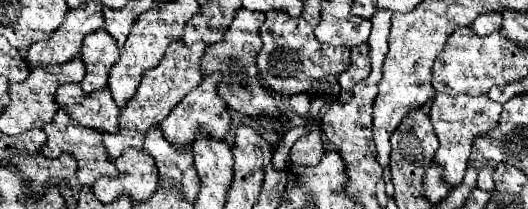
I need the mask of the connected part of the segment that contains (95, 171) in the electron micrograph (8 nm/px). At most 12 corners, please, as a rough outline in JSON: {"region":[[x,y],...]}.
{"region":[[58,110],[44,126],[42,154],[78,160],[78,180],[92,186],[116,176],[102,134]]}

